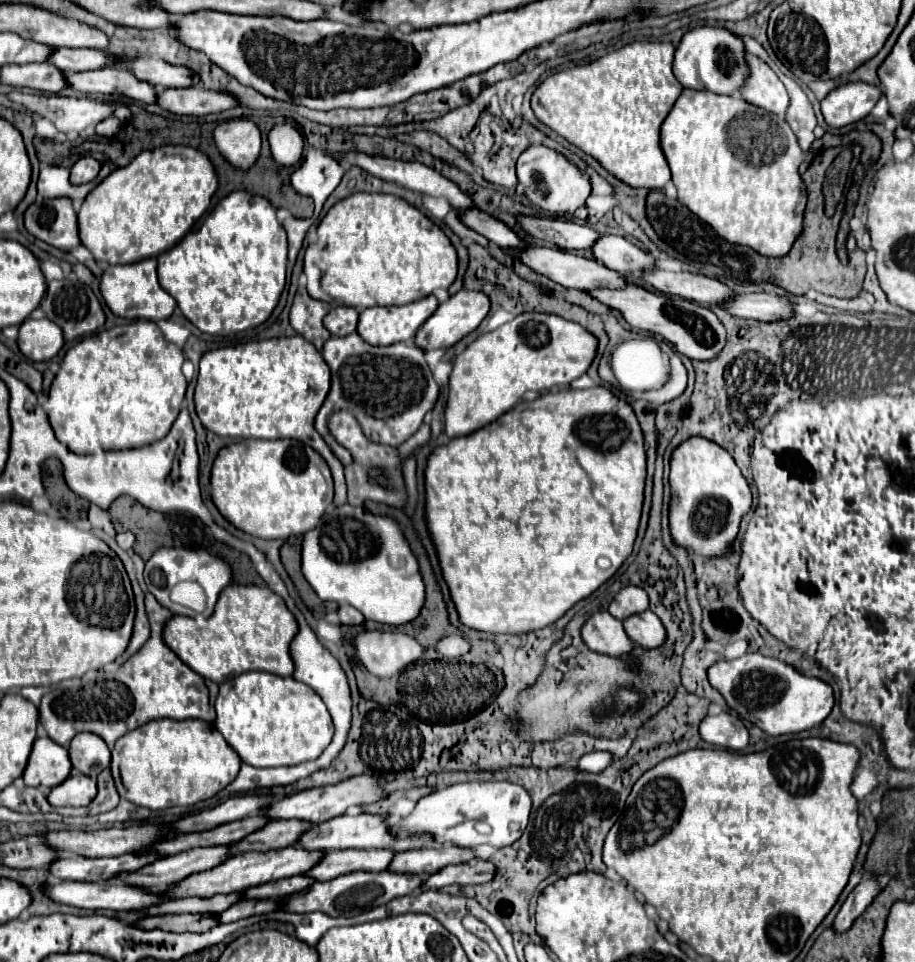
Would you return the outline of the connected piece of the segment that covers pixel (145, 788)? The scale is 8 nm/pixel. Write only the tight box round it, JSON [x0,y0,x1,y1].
[112,719,240,809]

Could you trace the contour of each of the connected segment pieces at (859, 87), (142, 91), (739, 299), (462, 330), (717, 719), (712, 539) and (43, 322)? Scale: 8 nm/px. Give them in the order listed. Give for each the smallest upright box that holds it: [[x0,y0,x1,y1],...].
[[822,83,882,127],[68,67,158,103],[724,293,796,321],[416,289,490,351],[700,711,748,751],[670,437,752,559],[20,307,64,361]]

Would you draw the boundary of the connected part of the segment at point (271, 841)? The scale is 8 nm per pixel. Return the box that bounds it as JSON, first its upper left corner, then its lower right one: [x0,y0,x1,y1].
[232,819,314,855]

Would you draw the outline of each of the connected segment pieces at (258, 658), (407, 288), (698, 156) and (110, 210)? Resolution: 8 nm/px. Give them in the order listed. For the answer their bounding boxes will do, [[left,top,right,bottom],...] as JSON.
[[164,585,296,683],[304,193,458,309],[662,89,806,257],[78,145,218,265]]

